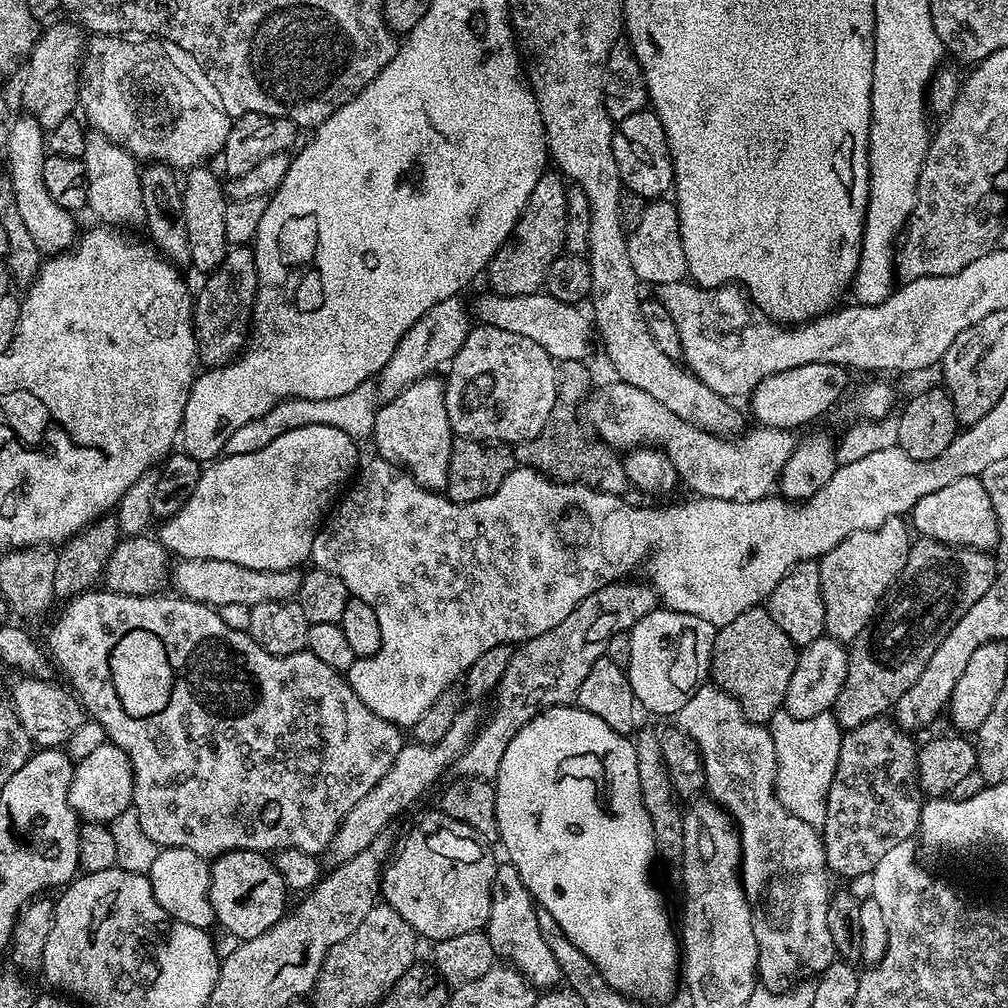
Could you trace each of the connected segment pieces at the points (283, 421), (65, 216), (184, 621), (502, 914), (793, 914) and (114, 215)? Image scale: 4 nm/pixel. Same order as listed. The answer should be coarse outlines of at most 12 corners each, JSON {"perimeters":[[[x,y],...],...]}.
{"perimeters":[[[372,380],[325,400],[284,400],[226,438],[223,455],[254,454],[290,430],[334,426],[372,436]],[[24,114],[8,132],[18,210],[41,254],[69,251],[77,217],[42,182],[45,129]],[[179,594],[46,643],[161,849],[327,853],[406,743]],[[497,863],[486,925],[533,988],[561,983],[515,866]],[[711,682],[678,727],[740,833],[769,990],[837,963],[824,837],[769,729]],[[92,130],[87,211],[104,226],[144,224],[135,156]]]}

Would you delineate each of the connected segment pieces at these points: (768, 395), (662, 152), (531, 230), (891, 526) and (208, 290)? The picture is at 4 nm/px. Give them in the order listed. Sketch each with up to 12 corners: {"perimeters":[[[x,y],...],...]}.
{"perimeters":[[[810,362],[758,382],[755,423],[797,430],[848,388],[842,364]],[[655,112],[612,129],[621,185],[643,198],[673,191],[666,130]],[[545,171],[488,263],[491,291],[534,295],[565,251],[569,185]],[[895,516],[820,557],[824,631],[851,645],[906,566]],[[229,247],[194,296],[205,369],[231,364],[250,339],[256,253]]]}

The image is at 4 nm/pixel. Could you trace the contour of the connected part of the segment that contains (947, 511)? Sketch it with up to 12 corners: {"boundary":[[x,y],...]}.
{"boundary":[[979,476],[926,494],[910,524],[943,544],[992,550],[994,502]]}

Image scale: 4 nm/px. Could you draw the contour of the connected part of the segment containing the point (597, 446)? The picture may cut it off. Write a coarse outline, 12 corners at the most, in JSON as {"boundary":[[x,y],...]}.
{"boundary":[[584,360],[559,361],[554,410],[516,462],[611,496],[630,485],[617,449],[590,434]]}

